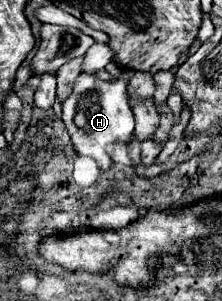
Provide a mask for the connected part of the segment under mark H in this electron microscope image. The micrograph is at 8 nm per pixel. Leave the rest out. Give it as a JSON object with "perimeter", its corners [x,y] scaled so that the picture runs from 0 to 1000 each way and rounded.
{"perimeter":[[[365,249],[338,276],[329,309],[284,342],[284,409],[320,449],[320,475],[356,515],[410,522],[437,535],[455,568],[491,568],[509,548],[500,515],[482,508],[491,482],[581,482],[599,462],[599,369],[563,302],[563,269],[455,269],[446,256]]]}

